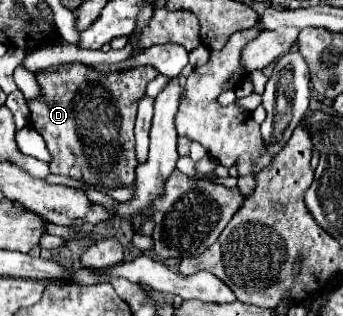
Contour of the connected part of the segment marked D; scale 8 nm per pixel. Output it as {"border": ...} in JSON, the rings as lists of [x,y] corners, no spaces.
{"border":[[[63,64],[55,74],[37,74],[41,98],[29,102],[29,120],[51,152],[51,174],[63,174],[105,188],[131,184],[137,168],[133,154],[137,102],[145,96],[145,88],[155,76],[157,70],[151,66],[123,74],[95,74],[85,64]]]}

